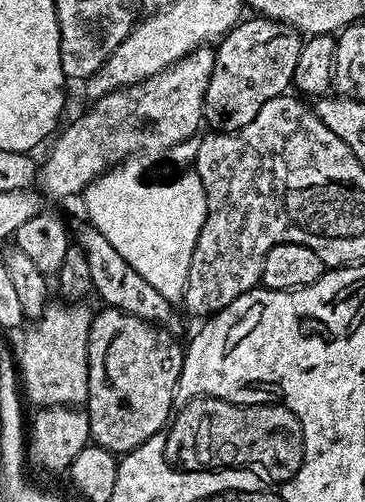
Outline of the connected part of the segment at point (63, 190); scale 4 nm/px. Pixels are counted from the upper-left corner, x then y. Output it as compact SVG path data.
M201 47L193 53L187 53L170 67L158 71L158 75L150 75L144 81L123 85L121 89L95 98L92 109L86 110L77 121L70 122L68 126L65 124L51 142L52 150L49 151L44 165L42 161L38 169L38 185L52 197L72 197L75 193L77 196L83 194L97 177L137 155L164 155L178 143L193 140L201 132L200 125L205 124L204 100L206 87L210 87L215 58L215 48Z

